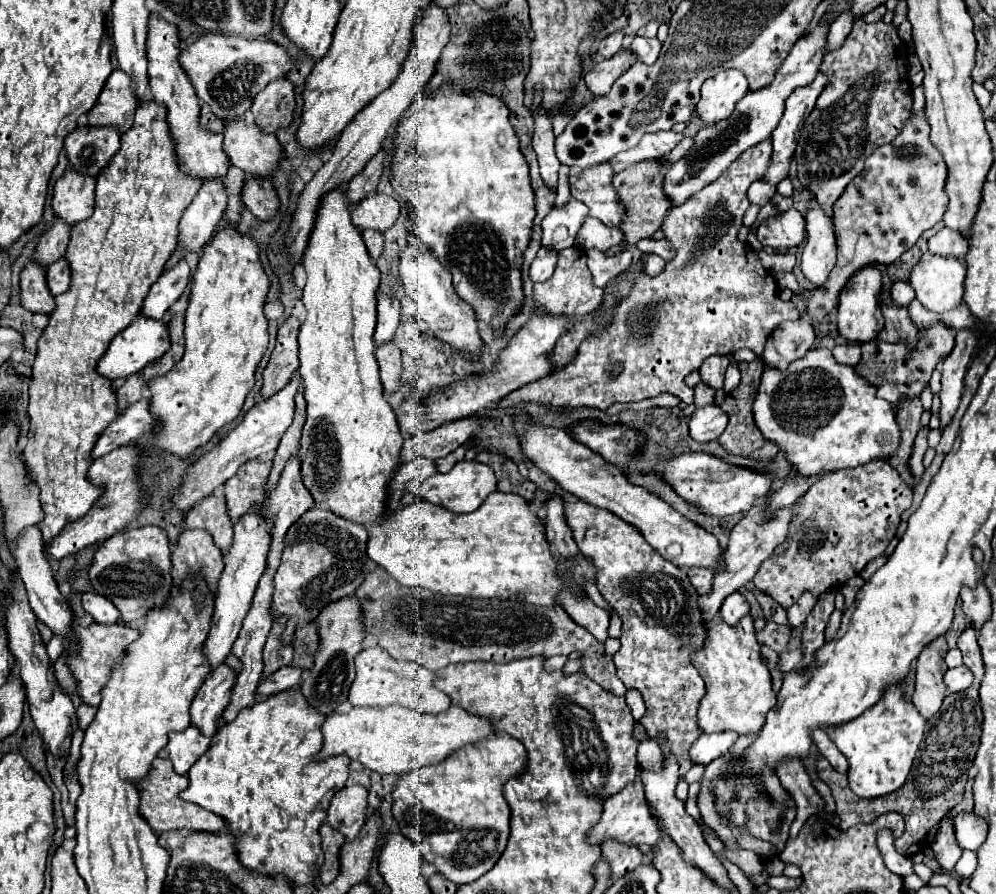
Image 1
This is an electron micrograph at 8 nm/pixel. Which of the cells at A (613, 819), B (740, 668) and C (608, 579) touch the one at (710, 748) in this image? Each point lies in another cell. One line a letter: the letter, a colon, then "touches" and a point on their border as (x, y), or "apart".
A: apart
B: touches (722, 731)
C: touches (690, 747)

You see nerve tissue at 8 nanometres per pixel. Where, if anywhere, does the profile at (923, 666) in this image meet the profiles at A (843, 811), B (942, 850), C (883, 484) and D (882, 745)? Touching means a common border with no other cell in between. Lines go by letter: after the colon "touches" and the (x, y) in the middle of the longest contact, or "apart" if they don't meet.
A: touches (939, 708)
B: apart
C: apart
D: touches (918, 711)

